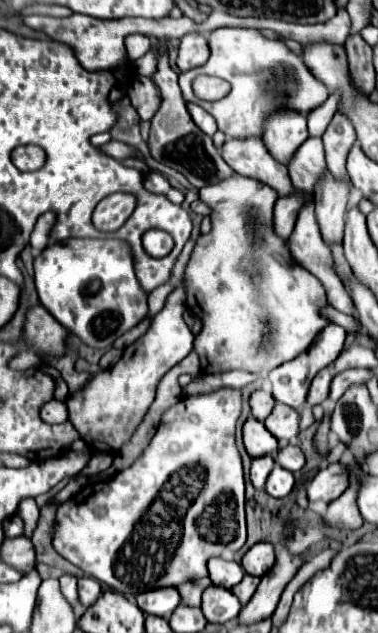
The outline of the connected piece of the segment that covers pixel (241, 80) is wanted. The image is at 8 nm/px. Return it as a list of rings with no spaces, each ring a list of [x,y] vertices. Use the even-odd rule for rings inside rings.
[[[221,27],[211,31],[209,35],[211,57],[205,65],[189,69],[179,75],[179,85],[183,91],[183,99],[197,103],[207,113],[211,113],[217,121],[217,127],[227,137],[243,137],[243,135],[261,135],[263,133],[263,111],[267,107],[275,107],[275,103],[287,103],[289,107],[299,107],[299,111],[309,113],[319,107],[329,95],[323,91],[323,85],[311,75],[307,75],[307,67],[299,63],[299,57],[289,51],[281,41],[263,37],[257,29],[237,29],[237,27]],[[197,75],[215,75],[231,83],[229,95],[219,101],[203,101],[193,95],[191,81]]]

